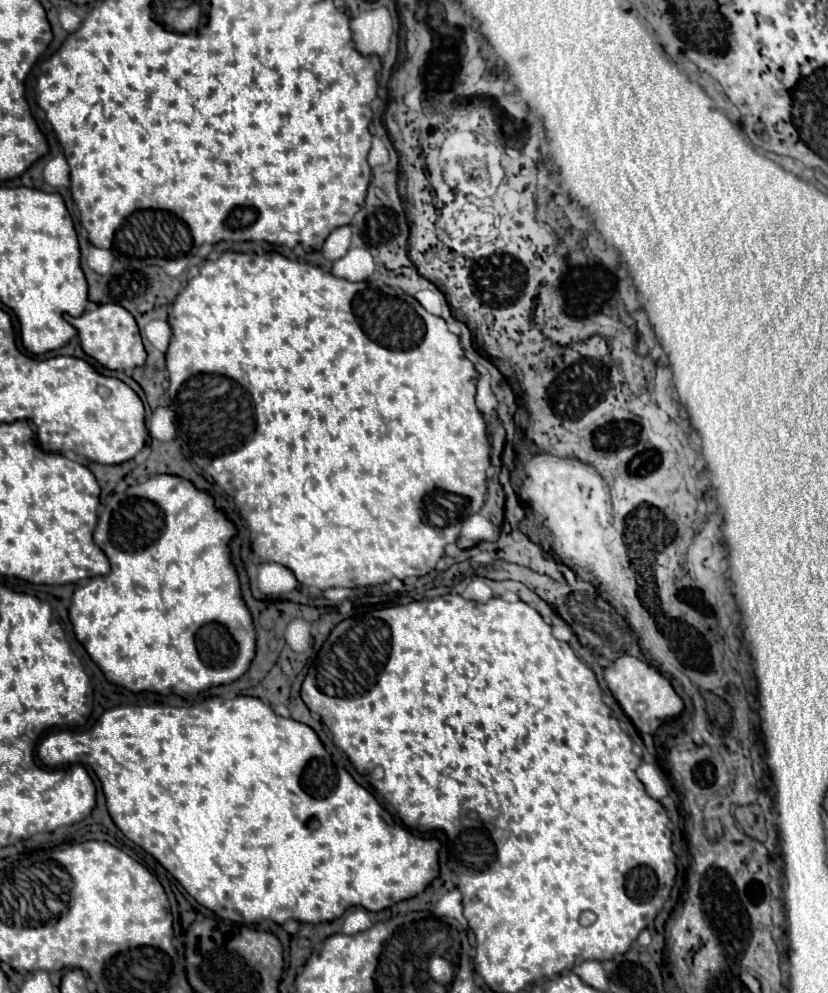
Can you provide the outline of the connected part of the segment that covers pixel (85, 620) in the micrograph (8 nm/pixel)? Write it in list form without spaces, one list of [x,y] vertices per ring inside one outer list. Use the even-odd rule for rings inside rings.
[[[156,474],[142,484],[130,486],[122,494],[112,494],[98,518],[100,520],[98,520],[96,532],[94,532],[94,542],[108,554],[110,574],[92,578],[84,586],[76,585],[68,613],[74,624],[76,638],[84,644],[90,658],[102,668],[106,678],[114,684],[120,684],[120,686],[132,690],[132,692],[152,690],[152,692],[160,692],[160,694],[178,694],[182,698],[186,698],[190,694],[198,694],[212,686],[230,684],[230,682],[238,680],[248,670],[252,658],[256,656],[256,630],[252,624],[252,614],[242,598],[238,570],[232,564],[232,554],[230,554],[230,546],[228,546],[228,542],[236,536],[236,526],[228,520],[228,516],[222,510],[218,510],[214,506],[214,498],[206,490],[198,490],[186,478],[172,476],[172,474]]]

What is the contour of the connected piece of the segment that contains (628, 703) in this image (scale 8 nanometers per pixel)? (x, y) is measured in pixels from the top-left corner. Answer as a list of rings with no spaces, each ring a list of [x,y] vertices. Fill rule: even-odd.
[[[634,656],[618,658],[614,662],[614,666],[604,670],[604,678],[606,678],[606,684],[612,690],[614,698],[618,700],[618,704],[622,706],[626,716],[634,722],[634,726],[640,728],[640,732],[654,734],[666,718],[676,718],[684,710],[684,702],[674,692],[670,680],[666,680],[656,668],[652,668],[650,664],[646,664]]]

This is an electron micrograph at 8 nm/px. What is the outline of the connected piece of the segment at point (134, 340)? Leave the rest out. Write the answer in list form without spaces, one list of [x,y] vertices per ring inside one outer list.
[[[98,304],[94,310],[86,310],[82,316],[64,316],[78,330],[82,350],[110,370],[130,370],[146,362],[146,350],[138,332],[134,316],[120,304]]]

